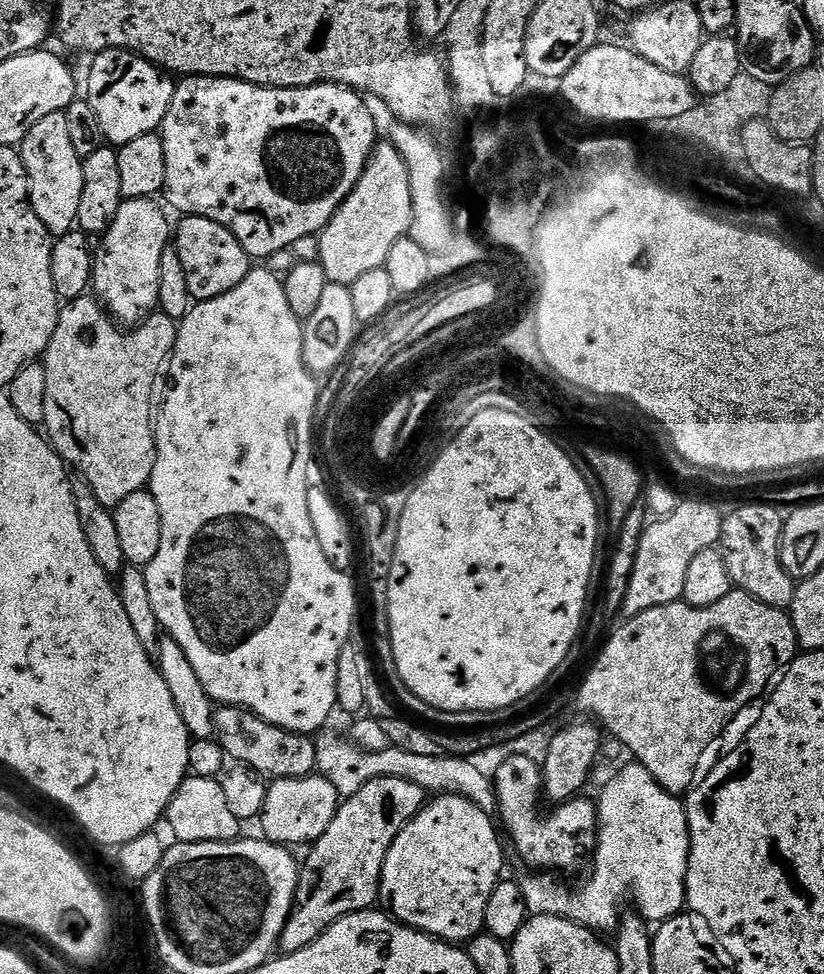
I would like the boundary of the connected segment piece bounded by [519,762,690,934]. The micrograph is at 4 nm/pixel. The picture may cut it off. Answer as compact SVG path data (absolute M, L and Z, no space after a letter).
M628 762L628 765L605 786L600 792L600 800L598 799L598 807L596 810L596 819L598 821L598 831L596 834L596 854L590 861L590 869L592 873L581 882L577 888L571 888L568 884L556 884L557 877L552 874L528 874L525 880L519 881L522 894L526 898L526 906L529 913L533 916L562 916L566 920L572 920L575 924L581 924L584 928L590 928L597 933L611 933L613 929L619 925L622 915L622 907L620 903L627 898L628 892L636 899L635 907L638 909L641 916L653 925L659 926L671 916L678 916L686 908L686 870L690 862L690 826L688 825L688 809L685 801L681 797L670 794L658 781L654 778L654 774L650 774L650 770L646 770L646 766L635 762Z

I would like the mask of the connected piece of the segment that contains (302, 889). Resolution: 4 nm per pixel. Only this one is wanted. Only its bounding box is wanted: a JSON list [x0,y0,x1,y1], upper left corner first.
[278,777,425,953]

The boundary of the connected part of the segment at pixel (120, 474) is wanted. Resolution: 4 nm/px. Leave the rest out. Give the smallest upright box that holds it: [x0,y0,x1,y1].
[42,294,177,510]

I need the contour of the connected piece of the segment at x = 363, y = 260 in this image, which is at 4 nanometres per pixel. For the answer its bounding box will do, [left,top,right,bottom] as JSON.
[318,142,412,287]

